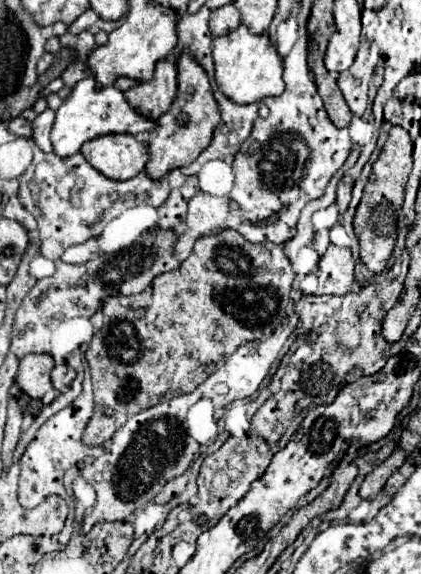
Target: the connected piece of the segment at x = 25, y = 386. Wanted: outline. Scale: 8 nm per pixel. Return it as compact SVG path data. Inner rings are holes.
M25 355L19 363L17 379L15 383L33 399L41 399L47 391L51 391L51 379L49 373L53 371L55 361L51 355Z

